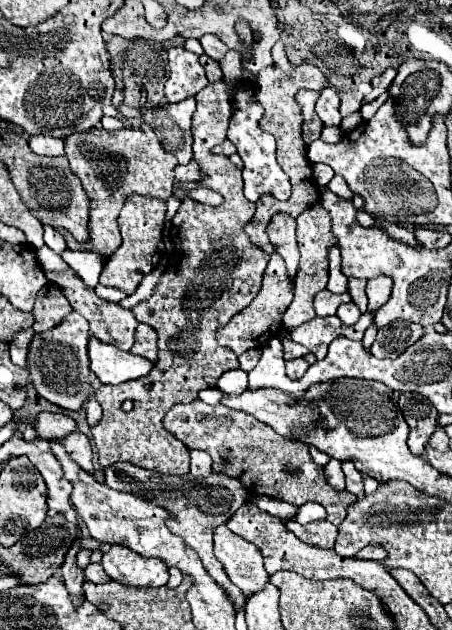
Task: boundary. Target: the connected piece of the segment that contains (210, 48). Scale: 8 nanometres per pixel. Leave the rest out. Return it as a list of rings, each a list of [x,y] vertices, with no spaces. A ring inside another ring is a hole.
[[[203,35],[199,41],[201,41],[203,49],[205,49],[205,55],[209,55],[211,59],[223,59],[225,57],[227,47],[225,47],[225,43],[219,37],[215,37],[215,35]]]

